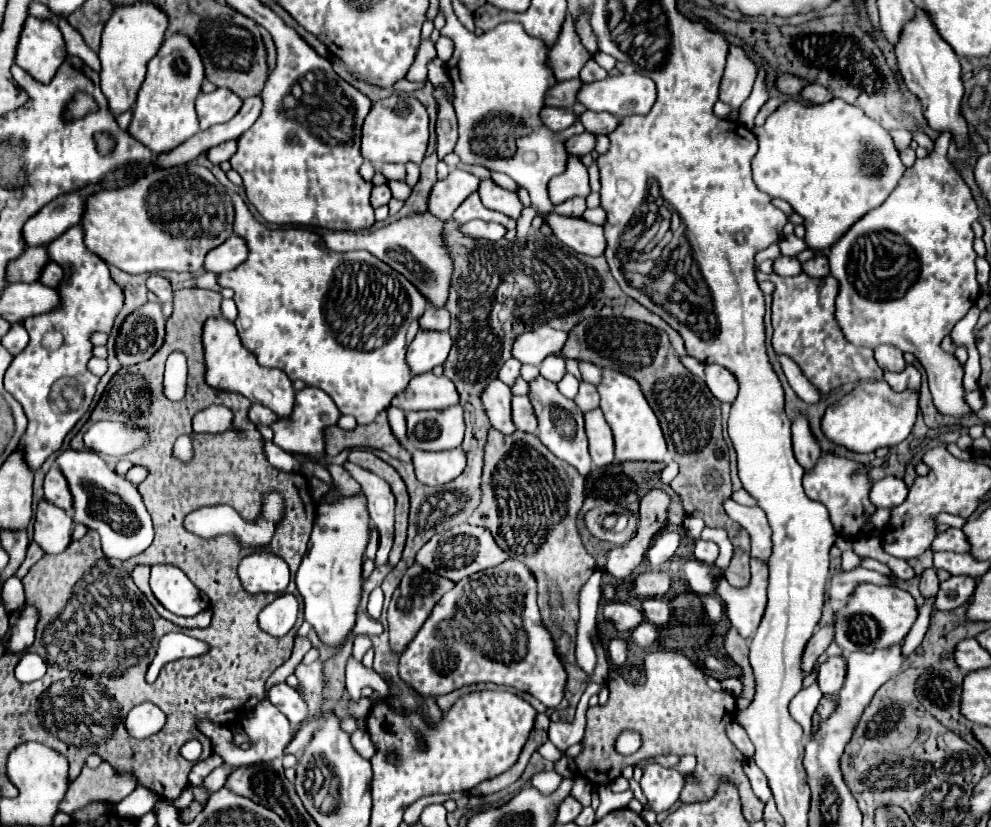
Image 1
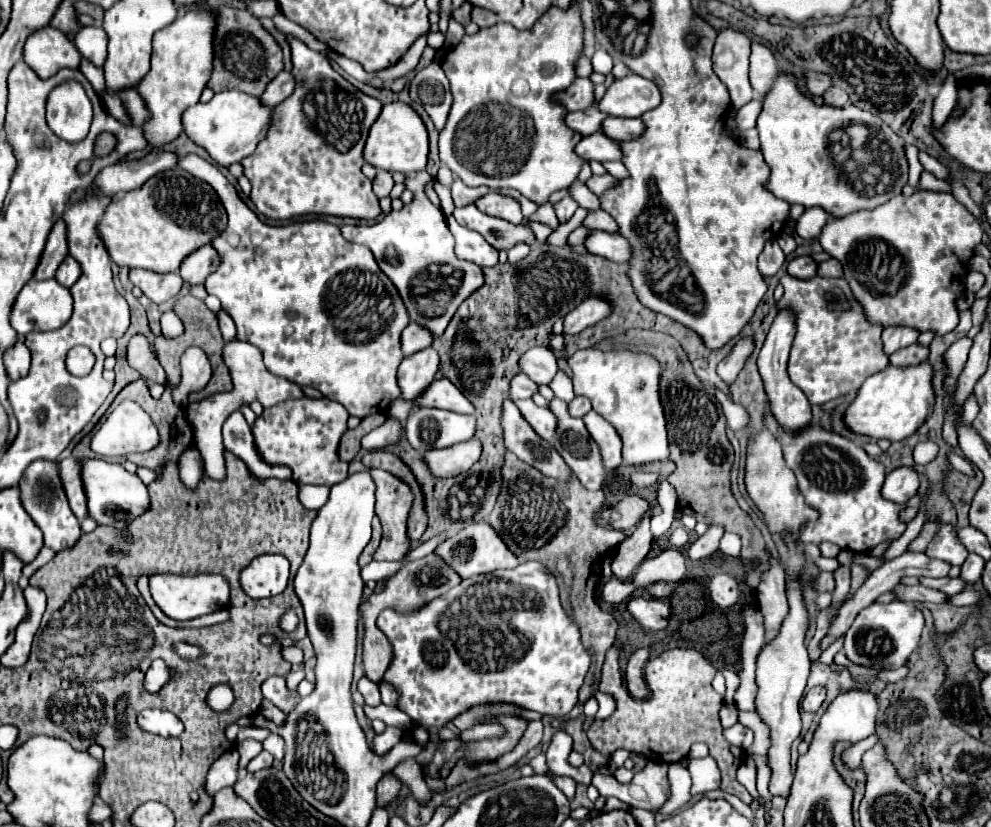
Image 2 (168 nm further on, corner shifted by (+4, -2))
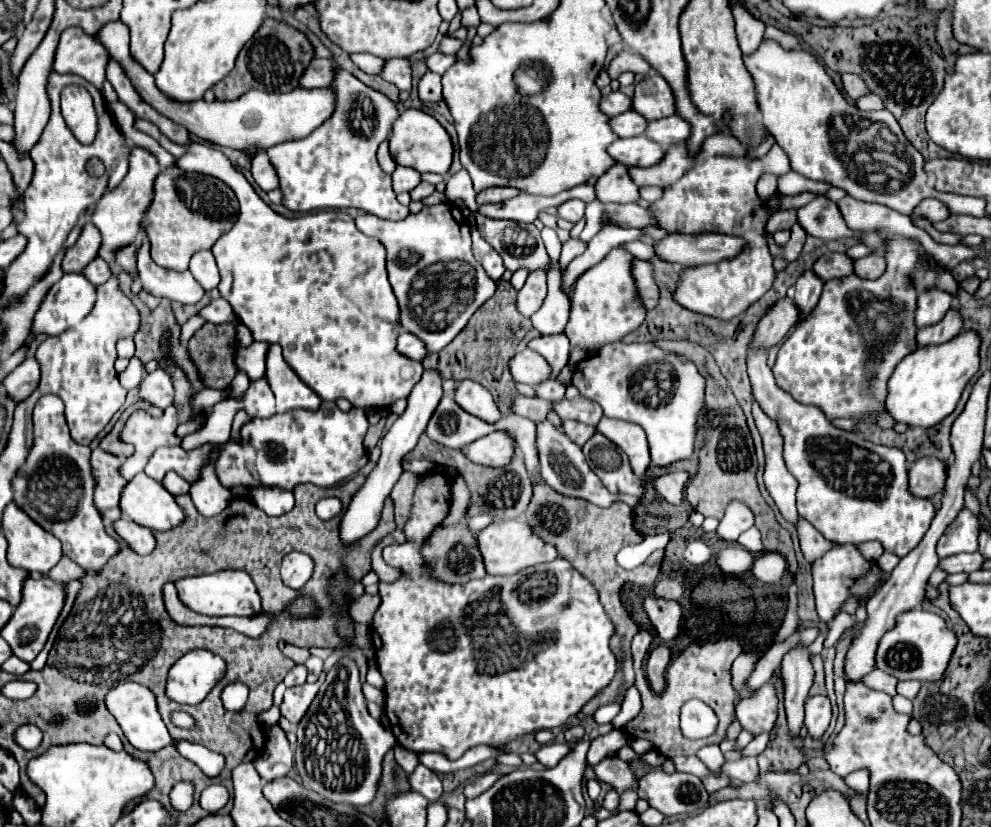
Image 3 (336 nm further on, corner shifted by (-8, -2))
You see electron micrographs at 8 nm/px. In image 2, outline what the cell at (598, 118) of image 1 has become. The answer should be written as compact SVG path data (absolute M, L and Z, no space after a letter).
M606 118L602 124L602 130L608 138L616 142L628 142L634 138L640 138L644 132L644 122L640 118Z

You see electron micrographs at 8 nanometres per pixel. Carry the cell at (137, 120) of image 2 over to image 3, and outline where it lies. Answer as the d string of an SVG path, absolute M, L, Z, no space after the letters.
M112 56L106 64L106 78L114 86L120 102L124 102L136 114L136 118L150 120L172 142L186 146L186 154L176 160L178 168L214 176L234 190L240 202L238 220L228 234L218 238L218 242L212 246L212 252L218 262L222 278L218 284L220 296L230 302L238 320L252 330L254 340L280 344L288 366L322 400L334 402L338 398L346 398L354 408L386 410L396 400L408 398L412 386L420 380L424 368L422 362L416 362L400 354L396 348L402 324L400 324L398 300L392 292L386 274L384 246L376 238L364 236L356 228L354 220L338 210L316 212L298 218L284 218L272 212L272 208L254 192L248 180L230 164L230 160L220 150L190 140L190 134L184 126L172 122L170 118L162 116L158 110L154 110L148 102L144 102L144 98L140 98L138 90L134 88L122 64Z

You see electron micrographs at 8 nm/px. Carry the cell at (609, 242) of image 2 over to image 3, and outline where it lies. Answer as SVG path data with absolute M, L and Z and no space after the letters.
M676 234L658 240L654 244L654 254L664 262L698 266L730 258L732 254L740 252L740 246L744 246L742 238L726 234L700 234L700 236Z

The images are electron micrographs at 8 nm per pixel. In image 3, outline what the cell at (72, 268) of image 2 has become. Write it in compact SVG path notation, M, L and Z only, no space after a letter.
M94 258L84 270L82 270L82 274L94 284L94 286L98 286L98 284L104 284L108 278L110 278L110 270L108 270L108 264L102 260L102 258Z

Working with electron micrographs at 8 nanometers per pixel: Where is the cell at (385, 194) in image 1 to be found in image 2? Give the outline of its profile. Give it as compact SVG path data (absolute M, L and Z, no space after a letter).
M380 170L380 172L376 174L376 178L374 178L374 194L376 194L378 198L384 198L384 196L390 194L392 188L394 188L394 178L392 178L392 174L386 172L386 170Z

